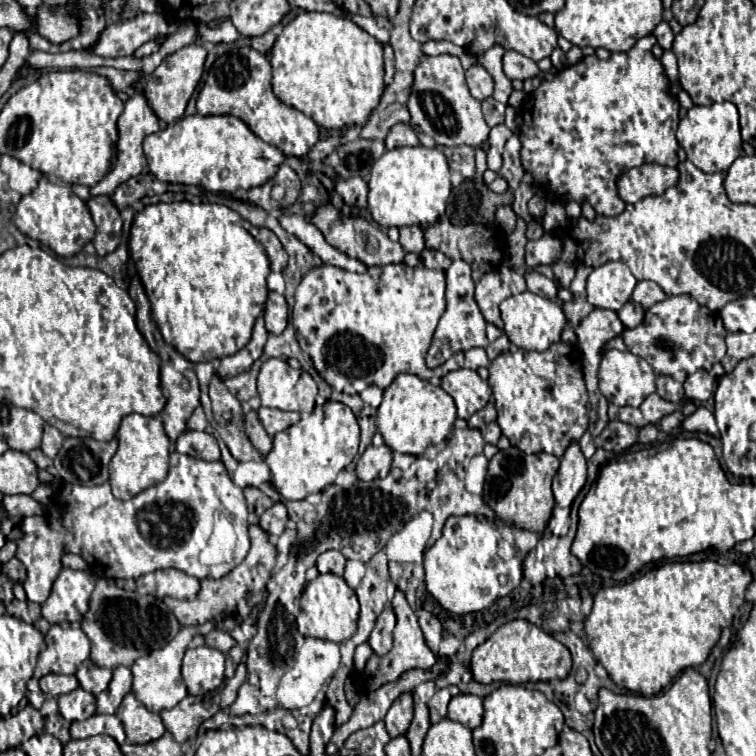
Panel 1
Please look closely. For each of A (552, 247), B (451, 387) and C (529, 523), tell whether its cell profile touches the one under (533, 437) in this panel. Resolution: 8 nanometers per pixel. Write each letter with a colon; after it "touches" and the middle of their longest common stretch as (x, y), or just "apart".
A: apart
B: touches (490, 388)
C: touches (536, 453)

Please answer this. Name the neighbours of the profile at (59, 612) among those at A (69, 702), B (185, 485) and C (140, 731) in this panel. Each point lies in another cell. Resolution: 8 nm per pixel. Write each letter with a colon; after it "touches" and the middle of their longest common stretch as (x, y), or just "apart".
A: apart
B: touches (51, 585)
C: apart

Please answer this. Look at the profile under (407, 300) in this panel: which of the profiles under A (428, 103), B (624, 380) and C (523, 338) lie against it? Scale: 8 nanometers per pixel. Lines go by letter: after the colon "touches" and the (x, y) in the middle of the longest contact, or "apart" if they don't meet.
A: apart
B: apart
C: apart

